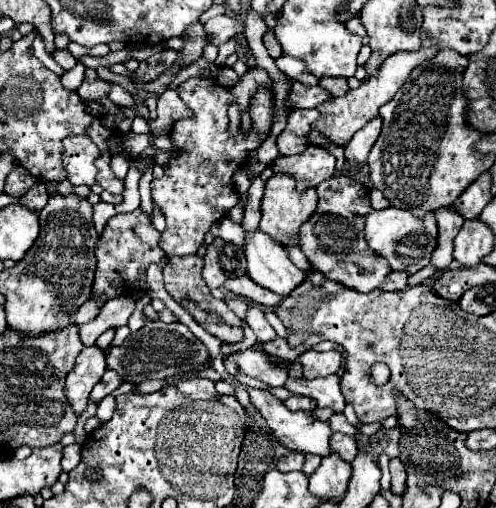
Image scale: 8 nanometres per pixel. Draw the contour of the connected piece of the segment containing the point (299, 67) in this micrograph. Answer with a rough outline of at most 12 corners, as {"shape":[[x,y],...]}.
{"shape":[[282,55],[276,59],[278,69],[292,81],[318,85],[304,61]]}

